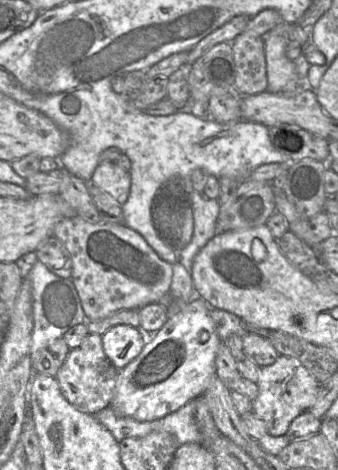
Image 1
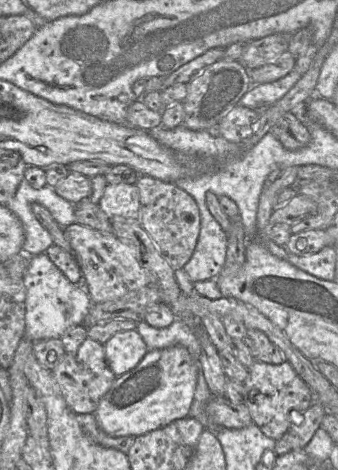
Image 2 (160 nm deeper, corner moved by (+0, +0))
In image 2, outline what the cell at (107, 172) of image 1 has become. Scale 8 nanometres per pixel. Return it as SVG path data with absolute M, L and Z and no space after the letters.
M107 184L98 202L109 219L124 217L139 221L139 192L135 184Z

